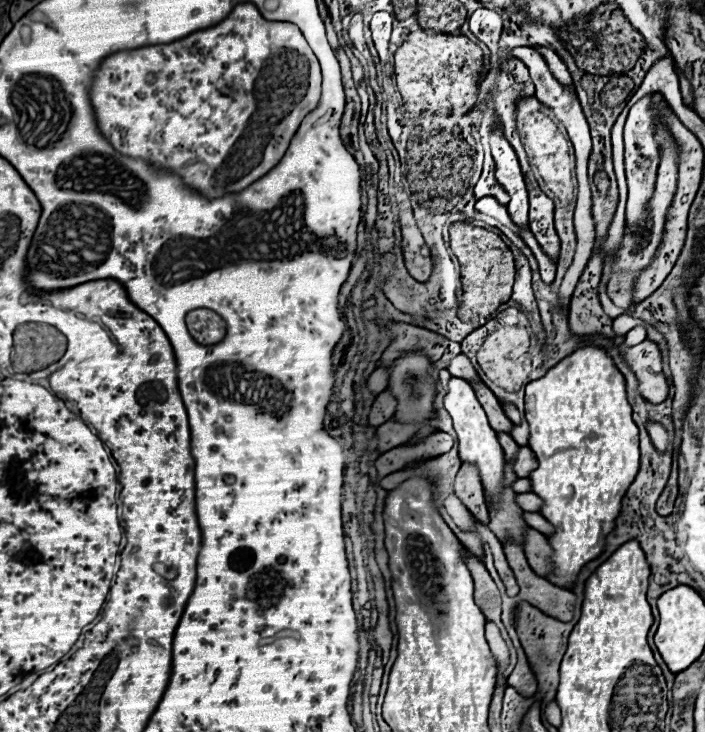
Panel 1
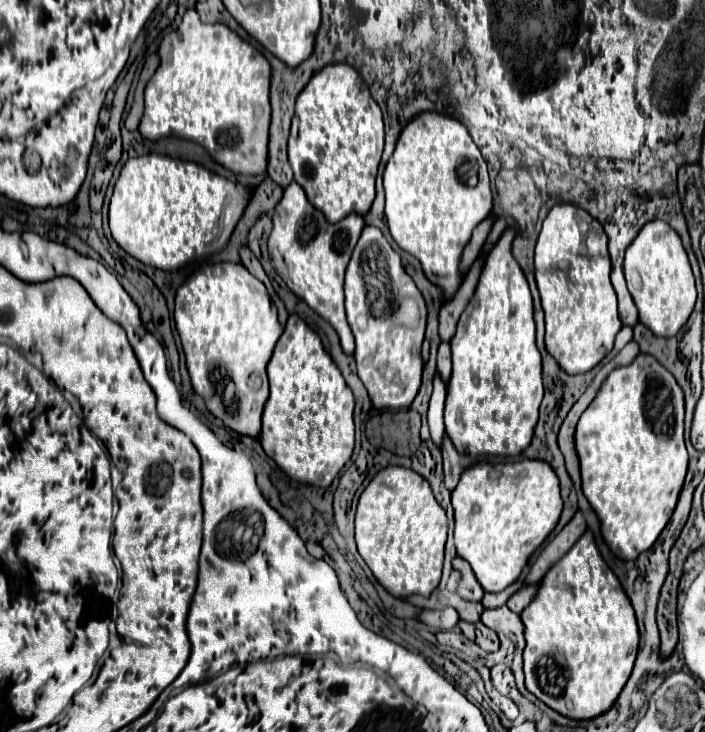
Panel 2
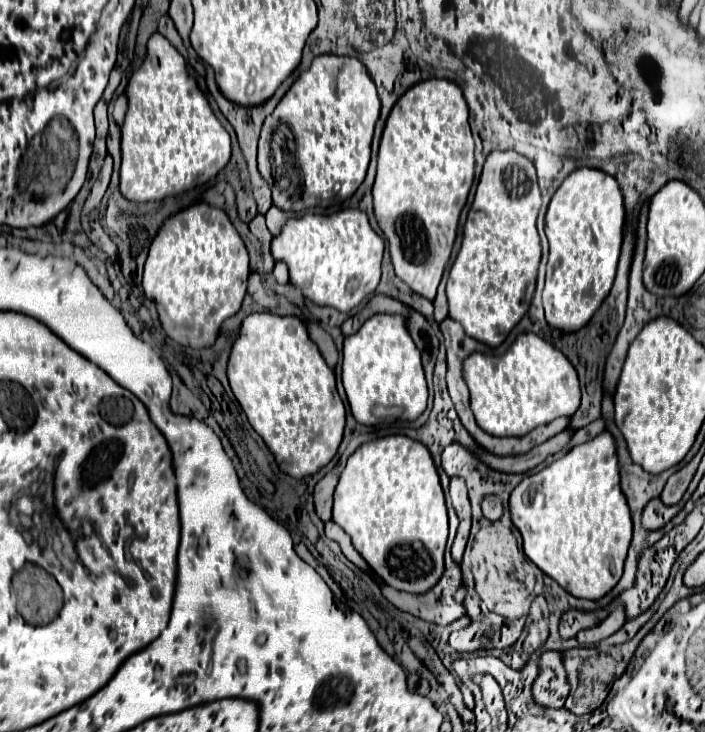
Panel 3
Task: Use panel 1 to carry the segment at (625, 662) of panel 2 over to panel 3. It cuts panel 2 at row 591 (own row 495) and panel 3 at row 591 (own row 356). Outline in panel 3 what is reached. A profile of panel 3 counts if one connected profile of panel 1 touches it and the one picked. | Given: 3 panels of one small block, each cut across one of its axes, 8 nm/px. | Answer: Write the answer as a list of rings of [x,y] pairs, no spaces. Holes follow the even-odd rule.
[[[608,432],[590,442],[574,446],[564,458],[544,470],[526,476],[510,494],[510,516],[524,538],[524,554],[568,594],[586,600],[600,600],[620,580],[626,552],[632,540],[632,516],[620,490],[620,468],[616,448]]]

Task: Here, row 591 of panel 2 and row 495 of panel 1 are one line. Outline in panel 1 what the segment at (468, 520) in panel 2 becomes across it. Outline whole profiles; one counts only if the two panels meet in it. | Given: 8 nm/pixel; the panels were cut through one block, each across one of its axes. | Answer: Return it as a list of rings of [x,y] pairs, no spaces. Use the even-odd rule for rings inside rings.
[[[450,378],[448,384],[448,394],[444,398],[444,406],[450,412],[452,420],[454,420],[454,430],[458,434],[458,448],[460,448],[460,460],[474,464],[478,468],[478,476],[480,482],[484,486],[484,496],[490,502],[498,502],[504,490],[504,452],[502,446],[498,442],[496,432],[488,426],[486,414],[474,394],[474,388],[470,386],[470,382],[462,380],[462,378]]]

